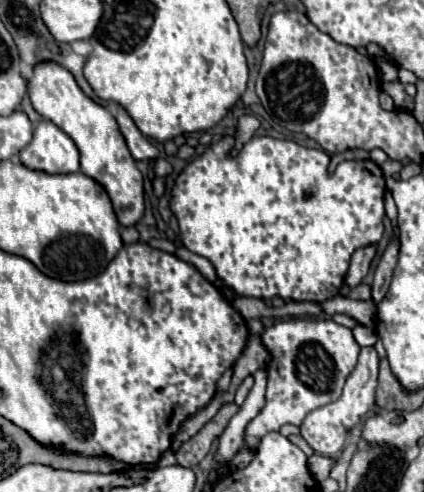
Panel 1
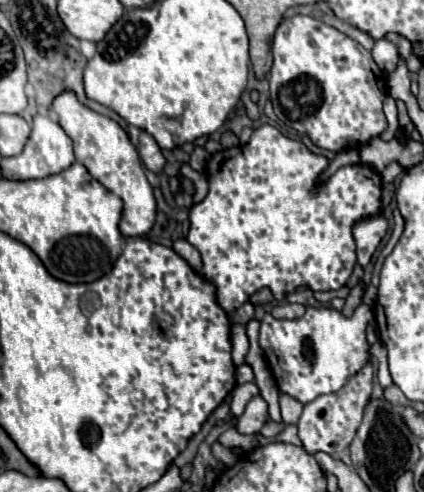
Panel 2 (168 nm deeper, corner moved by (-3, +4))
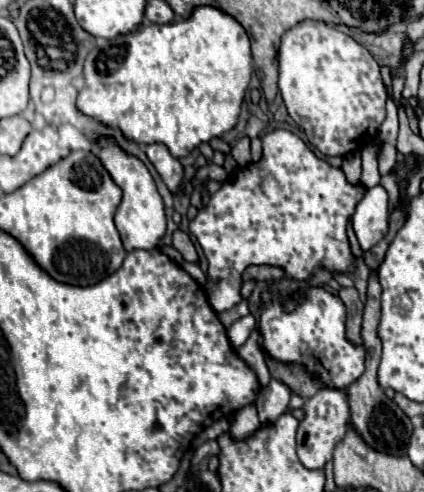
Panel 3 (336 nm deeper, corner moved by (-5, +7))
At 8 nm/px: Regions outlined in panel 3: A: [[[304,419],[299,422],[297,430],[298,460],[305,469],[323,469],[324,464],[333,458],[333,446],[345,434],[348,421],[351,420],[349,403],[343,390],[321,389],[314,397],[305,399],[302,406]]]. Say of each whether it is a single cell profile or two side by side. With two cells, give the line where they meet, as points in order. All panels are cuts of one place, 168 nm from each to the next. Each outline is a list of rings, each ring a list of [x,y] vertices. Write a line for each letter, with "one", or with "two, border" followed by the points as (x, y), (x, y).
A: one

